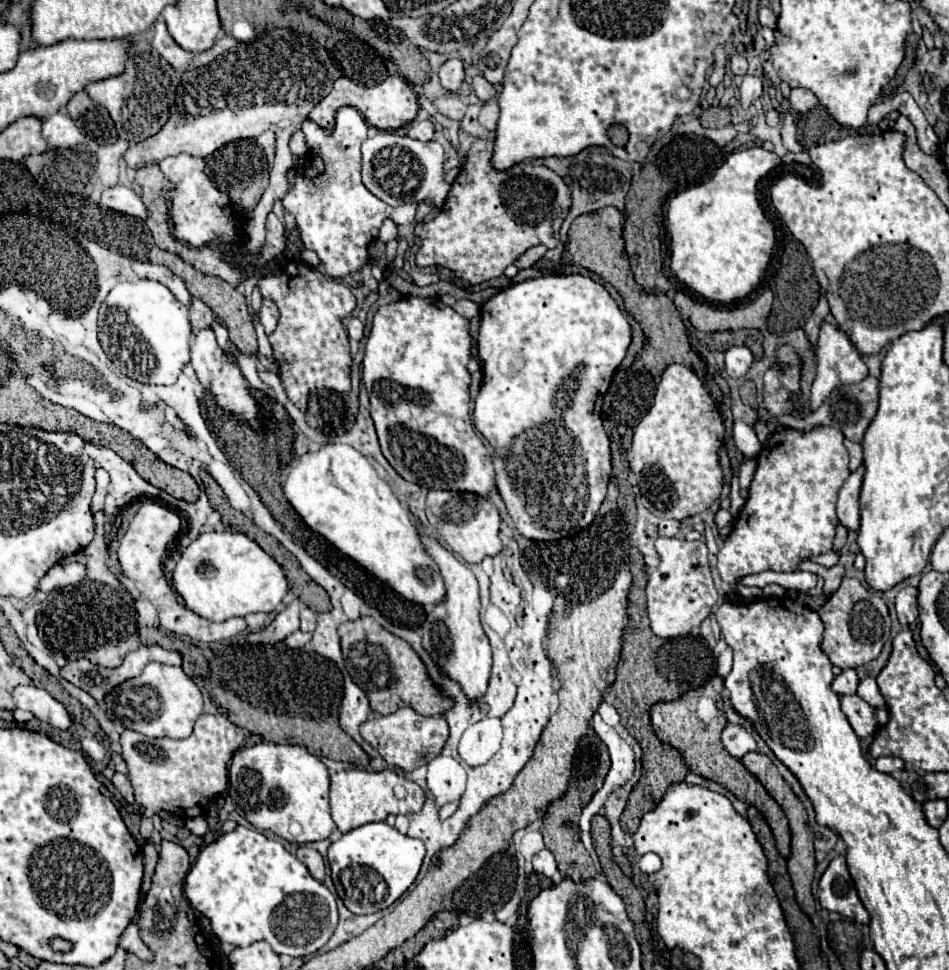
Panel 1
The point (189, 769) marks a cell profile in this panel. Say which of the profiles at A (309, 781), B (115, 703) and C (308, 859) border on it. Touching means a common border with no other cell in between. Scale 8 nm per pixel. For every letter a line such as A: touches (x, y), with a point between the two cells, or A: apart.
A: touches (228, 770)
B: touches (164, 736)
C: apart

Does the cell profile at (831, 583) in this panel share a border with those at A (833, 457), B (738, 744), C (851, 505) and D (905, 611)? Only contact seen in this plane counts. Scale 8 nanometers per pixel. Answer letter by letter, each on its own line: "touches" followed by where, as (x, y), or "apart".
A: touches (803, 561)
B: apart
C: apart
D: apart

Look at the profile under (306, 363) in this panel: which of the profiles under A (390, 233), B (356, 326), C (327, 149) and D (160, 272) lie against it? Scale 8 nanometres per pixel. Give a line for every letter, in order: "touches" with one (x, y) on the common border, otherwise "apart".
A: apart
B: touches (348, 335)
C: touches (332, 276)
D: apart

